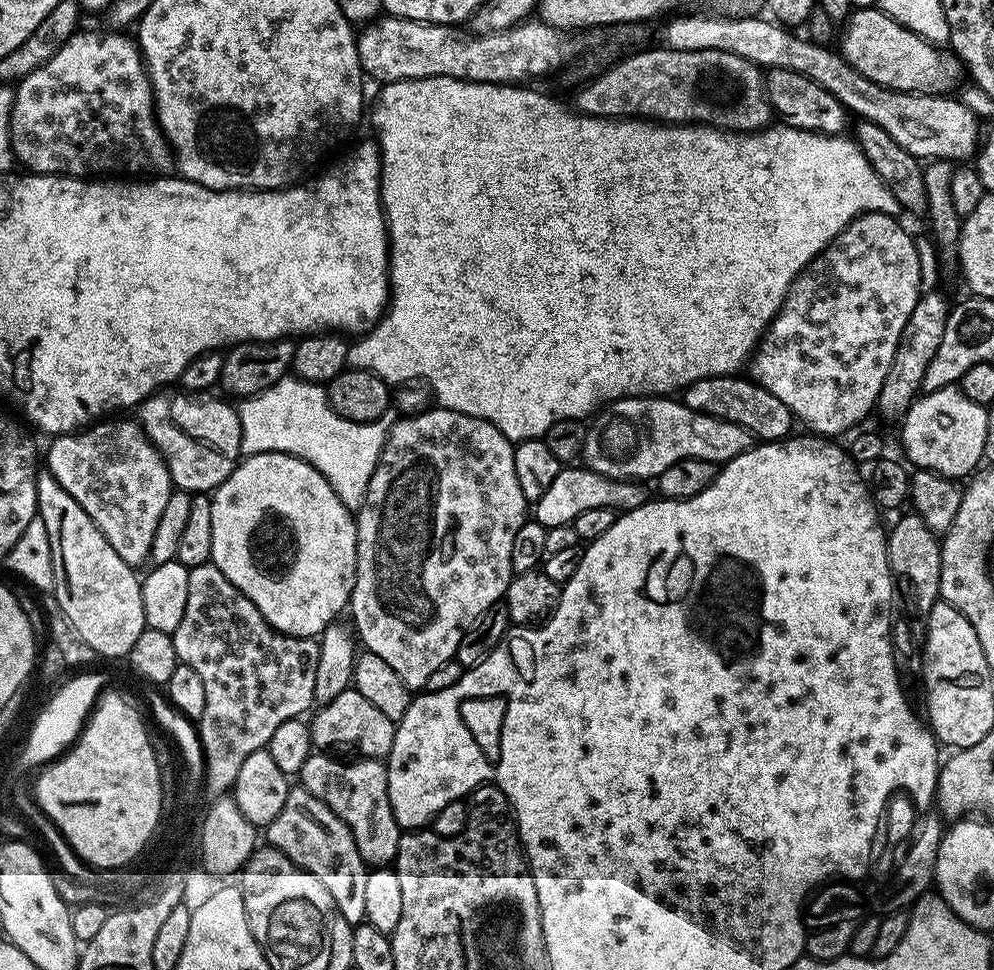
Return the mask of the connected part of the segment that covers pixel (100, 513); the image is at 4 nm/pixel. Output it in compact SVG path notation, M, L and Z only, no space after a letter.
M120 418L55 437L48 448L46 468L58 478L58 486L90 514L106 542L118 550L118 558L139 566L148 560L150 542L154 542L158 521L162 510L166 510L166 502L170 502L174 485L164 457L139 423L135 419L116 419Z

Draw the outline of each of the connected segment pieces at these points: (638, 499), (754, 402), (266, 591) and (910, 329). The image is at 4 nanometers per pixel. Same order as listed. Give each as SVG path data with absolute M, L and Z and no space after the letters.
M564 466L561 467L558 478L550 482L546 494L535 500L534 518L541 526L549 529L572 524L578 518L578 514L583 514L585 510L594 510L594 506L606 506L617 510L637 508L646 503L644 488L643 483L635 480L611 480L583 466Z
M733 374L702 378L683 389L682 402L690 410L742 426L757 441L775 442L785 439L793 431L794 417L791 410L779 398L774 398L770 390L751 378L743 380L742 377Z
M263 452L257 456L241 459L236 469L226 478L226 482L218 485L216 491L211 493L211 497L211 563L216 564L218 570L222 570L222 574L226 574L226 578L230 578L230 582L234 582L234 586L238 586L238 590L242 590L242 594L246 594L246 598L254 602L254 606L258 606L258 610L266 618L269 626L278 629L279 632L285 632L287 636L319 637L328 624L341 615L339 612L349 607L352 598L352 587L356 581L356 517L354 513L346 506L342 506L342 498L334 494L330 482L326 482L326 478L318 474L314 466L310 466L305 460L300 460L296 456L287 456L281 452Z
M925 291L921 295L920 301L914 306L914 314L910 314L906 322L906 330L902 330L898 350L894 350L894 362L890 362L886 382L882 382L880 397L876 399L876 408L882 415L903 417L912 401L921 395L922 378L926 374L926 366L930 366L930 358L938 354L942 334L946 334L949 311L950 303L942 293Z

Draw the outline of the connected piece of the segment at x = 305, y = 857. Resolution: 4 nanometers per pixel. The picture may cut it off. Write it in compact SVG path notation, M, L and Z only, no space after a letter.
M303 786L289 787L286 806L282 806L274 822L266 825L266 832L267 843L271 847L286 854L290 862L321 880L348 924L355 926L365 923L366 878L370 868L364 863L362 854L358 854L358 846L354 846L354 834L350 834L346 822L342 822L342 818L338 818L338 814L334 814L326 802L314 798L314 794Z

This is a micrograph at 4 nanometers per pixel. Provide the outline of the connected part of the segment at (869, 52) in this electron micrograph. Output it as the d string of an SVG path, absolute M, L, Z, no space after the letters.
M857 7L843 25L844 37L838 51L848 64L861 72L870 82L893 88L895 92L921 92L924 96L951 93L962 76L959 56L943 47L923 40L909 28L903 28L879 7Z

